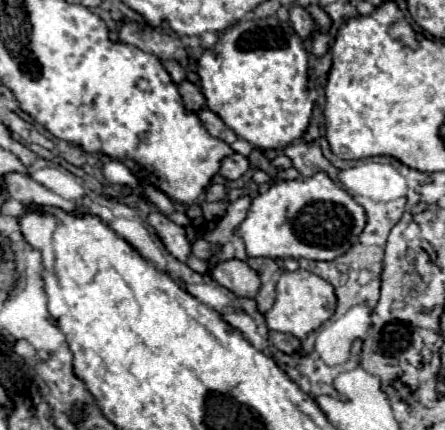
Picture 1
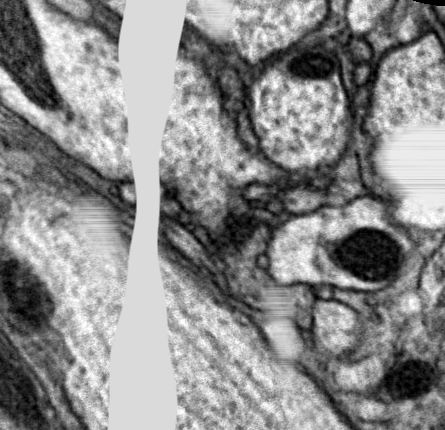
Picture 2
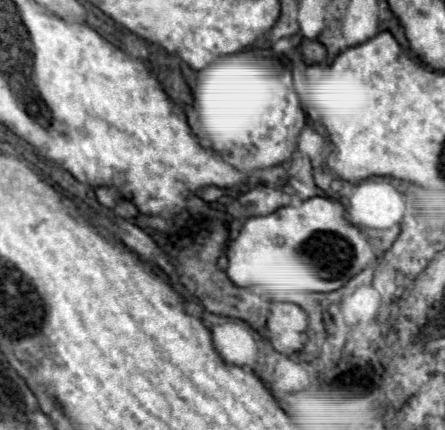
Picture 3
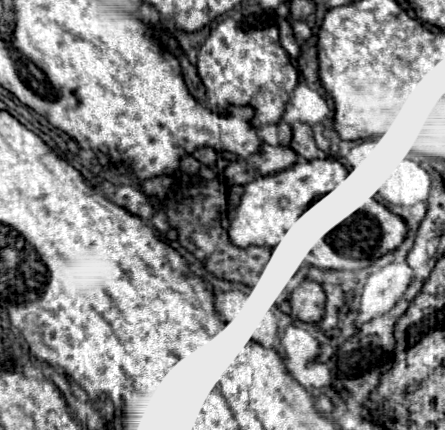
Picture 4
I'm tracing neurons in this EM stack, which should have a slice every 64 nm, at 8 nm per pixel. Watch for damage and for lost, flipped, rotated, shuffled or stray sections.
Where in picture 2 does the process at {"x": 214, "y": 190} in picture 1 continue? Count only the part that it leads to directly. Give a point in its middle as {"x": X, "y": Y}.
{"x": 239, "y": 208}

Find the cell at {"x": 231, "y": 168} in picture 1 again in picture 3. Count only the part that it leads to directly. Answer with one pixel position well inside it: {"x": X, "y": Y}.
{"x": 209, "y": 195}

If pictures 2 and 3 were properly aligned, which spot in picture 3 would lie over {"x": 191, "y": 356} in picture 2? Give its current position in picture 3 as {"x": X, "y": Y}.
{"x": 130, "y": 360}

